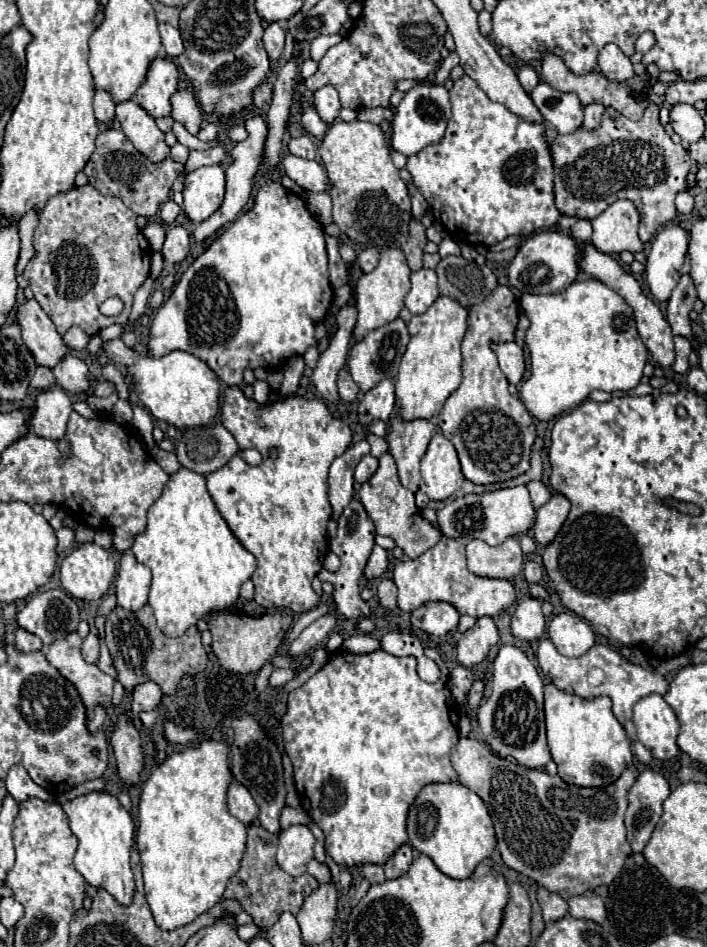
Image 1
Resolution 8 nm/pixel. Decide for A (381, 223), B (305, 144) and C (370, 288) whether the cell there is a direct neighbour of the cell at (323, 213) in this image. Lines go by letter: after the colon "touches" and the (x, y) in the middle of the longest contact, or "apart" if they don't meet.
A: touches (332, 205)
B: apart
C: apart

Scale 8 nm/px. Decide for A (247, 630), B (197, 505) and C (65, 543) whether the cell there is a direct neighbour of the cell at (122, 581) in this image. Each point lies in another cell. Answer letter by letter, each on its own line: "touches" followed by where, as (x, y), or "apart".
A: apart
B: touches (148, 568)
C: apart

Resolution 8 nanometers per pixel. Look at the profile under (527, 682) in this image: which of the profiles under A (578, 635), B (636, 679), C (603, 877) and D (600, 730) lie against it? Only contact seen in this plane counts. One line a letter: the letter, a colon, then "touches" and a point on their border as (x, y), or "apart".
A: apart
B: touches (539, 670)
C: touches (507, 757)
D: touches (544, 721)

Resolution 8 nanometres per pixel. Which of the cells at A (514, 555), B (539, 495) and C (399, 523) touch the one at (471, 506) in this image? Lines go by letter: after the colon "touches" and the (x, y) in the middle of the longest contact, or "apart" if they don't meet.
A: touches (488, 543)
B: touches (529, 497)
C: touches (439, 529)

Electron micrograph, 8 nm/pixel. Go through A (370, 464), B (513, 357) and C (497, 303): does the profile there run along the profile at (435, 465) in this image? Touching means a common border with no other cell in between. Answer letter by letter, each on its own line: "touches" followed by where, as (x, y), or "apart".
A: apart
B: apart
C: touches (455, 451)

